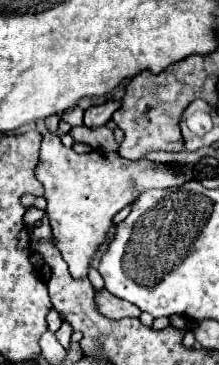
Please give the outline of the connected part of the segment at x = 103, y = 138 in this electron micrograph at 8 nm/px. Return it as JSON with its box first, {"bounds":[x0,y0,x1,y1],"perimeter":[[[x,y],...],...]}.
{"bounds":[70,125,119,152],"perimeter":[[[85,125],[73,127],[70,135],[75,142],[84,142],[91,146],[93,150],[105,150],[105,152],[115,152],[119,148],[112,130],[106,126],[99,128],[87,128]]]}

